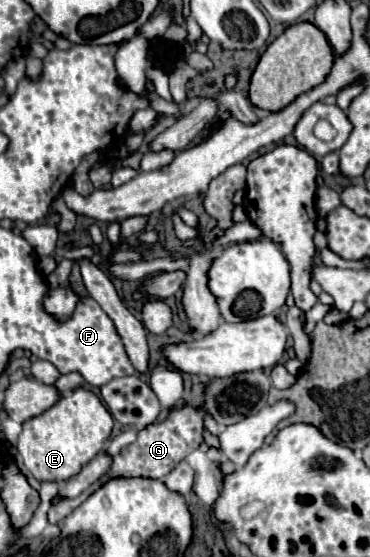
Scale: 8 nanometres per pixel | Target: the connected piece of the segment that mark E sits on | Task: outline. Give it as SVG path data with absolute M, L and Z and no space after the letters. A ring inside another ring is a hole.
M76 387L70 395L60 397L48 411L22 423L16 449L24 467L38 481L66 481L102 451L104 441L112 433L112 425L114 419L100 397L86 387Z

